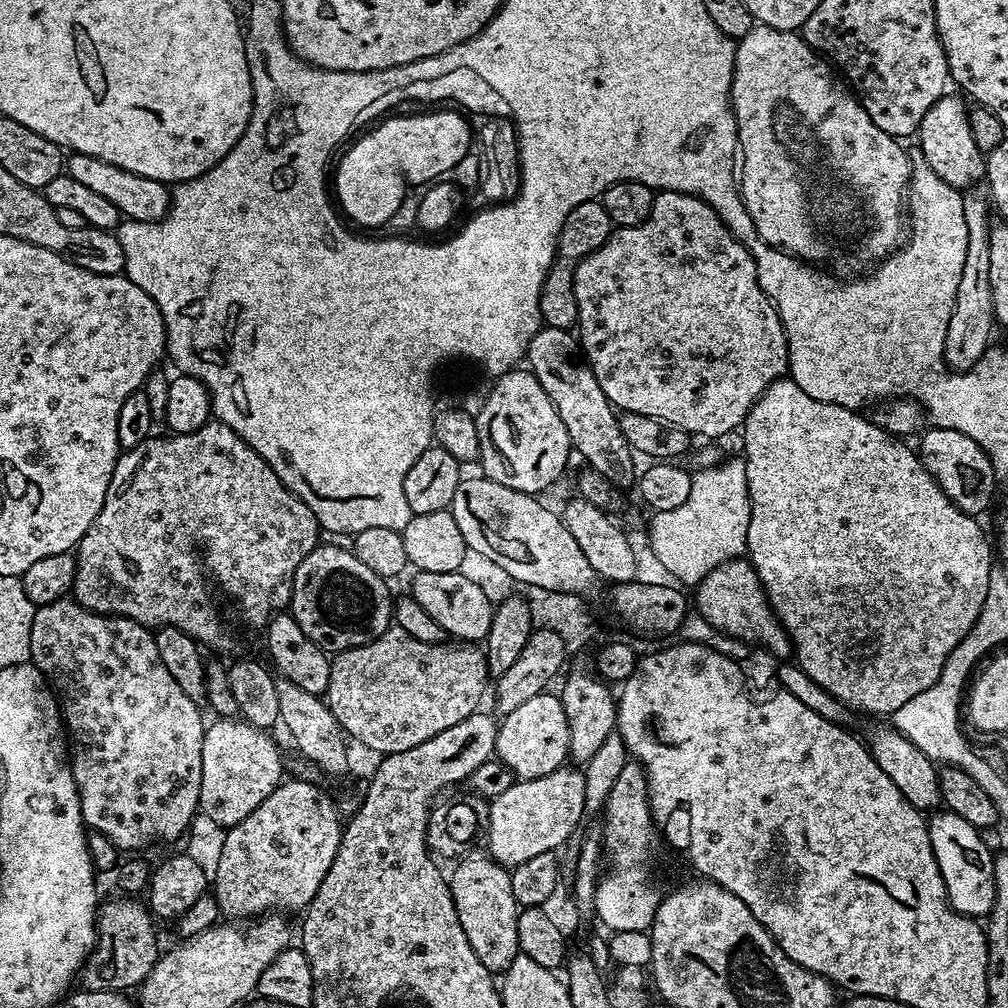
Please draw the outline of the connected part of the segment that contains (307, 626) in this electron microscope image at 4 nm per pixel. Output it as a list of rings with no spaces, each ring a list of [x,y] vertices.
[[[320,544],[306,558],[294,574],[292,583],[292,603],[290,615],[302,626],[302,634],[310,638],[318,647],[333,653],[345,652],[347,648],[357,648],[377,640],[393,623],[392,596],[388,593],[389,581],[383,580],[374,570],[368,569],[363,562],[358,562],[354,553],[338,546]]]

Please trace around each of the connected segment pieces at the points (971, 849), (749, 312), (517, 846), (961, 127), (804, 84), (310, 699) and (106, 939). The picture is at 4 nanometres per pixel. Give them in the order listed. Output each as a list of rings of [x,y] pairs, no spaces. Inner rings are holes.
[[[947,810],[933,811],[927,817],[926,823],[930,834],[930,846],[934,850],[938,870],[944,879],[948,904],[952,911],[973,918],[987,917],[992,911],[996,897],[996,861],[994,852],[988,849],[987,842],[980,837],[983,836],[981,829],[970,826],[970,822],[965,822],[963,818],[958,818],[958,814]]]
[[[657,191],[652,198],[652,209],[650,214],[638,226],[630,226],[629,228],[617,227],[612,235],[606,238],[606,242],[602,246],[598,246],[598,250],[594,250],[584,259],[574,274],[574,298],[578,306],[578,314],[576,315],[576,324],[578,331],[578,339],[581,348],[583,349],[583,357],[587,361],[589,367],[592,368],[594,378],[598,378],[598,386],[602,386],[602,394],[606,394],[606,398],[612,403],[613,409],[623,412],[633,412],[634,414],[646,415],[650,419],[659,420],[666,425],[675,429],[680,429],[683,432],[691,434],[693,437],[704,436],[700,438],[716,438],[712,436],[724,436],[727,432],[732,432],[743,425],[744,419],[748,417],[748,411],[754,406],[754,402],[766,391],[775,380],[781,379],[788,372],[788,339],[784,333],[784,327],[780,321],[780,315],[776,312],[776,307],[772,301],[768,299],[767,294],[762,290],[762,286],[756,277],[756,263],[747,248],[737,240],[736,235],[720,220],[720,216],[706,202],[702,202],[699,196],[691,196],[690,194],[678,194],[677,192],[662,192]]]
[[[571,767],[559,768],[542,778],[534,778],[533,780],[517,779],[510,786],[510,790],[506,790],[506,794],[498,794],[489,803],[488,823],[486,825],[488,845],[486,845],[486,848],[493,860],[511,870],[517,864],[534,858],[534,854],[556,852],[559,849],[559,844],[564,844],[571,838],[572,831],[580,824],[580,819],[585,819],[586,816],[584,811],[584,802],[586,800],[584,774],[583,771]]]
[[[959,95],[956,96],[941,96],[923,115],[916,139],[920,144],[921,159],[928,162],[930,168],[952,188],[964,190],[964,187],[976,180],[983,179],[985,157],[974,142],[968,120],[969,109],[967,105],[964,106],[965,101]]]
[[[757,23],[744,36],[739,37],[736,46],[736,61],[732,75],[732,112],[736,115],[736,143],[738,145],[738,187],[740,196],[744,199],[746,210],[754,222],[756,232],[768,244],[781,248],[783,252],[795,254],[799,259],[813,265],[823,266],[836,274],[864,274],[873,266],[880,263],[885,256],[892,255],[901,247],[900,235],[905,235],[906,220],[900,215],[906,212],[906,189],[912,179],[913,161],[908,161],[904,148],[899,139],[886,130],[878,130],[866,114],[863,103],[847,87],[836,85],[837,73],[830,67],[829,61],[821,56],[805,42],[803,35],[787,32]]]
[[[277,679],[276,685],[280,724],[292,735],[301,754],[317,764],[322,771],[329,772],[332,776],[342,775],[348,768],[348,748],[344,745],[346,733],[328,709],[327,703],[321,697],[302,690],[302,686],[294,686],[294,682],[289,680]]]
[[[120,898],[109,904],[101,903],[96,918],[96,944],[82,969],[83,987],[89,992],[122,992],[128,988],[139,989],[154,970],[162,955],[162,947],[156,941],[154,917],[136,898]]]

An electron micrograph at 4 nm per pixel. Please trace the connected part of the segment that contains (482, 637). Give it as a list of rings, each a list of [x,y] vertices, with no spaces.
[[[417,571],[412,580],[412,596],[416,604],[441,628],[449,632],[449,637],[460,642],[484,642],[488,639],[490,622],[494,611],[493,601],[488,601],[484,588],[475,584],[470,577],[458,572]]]

